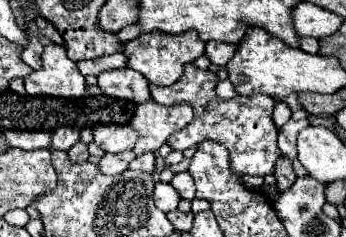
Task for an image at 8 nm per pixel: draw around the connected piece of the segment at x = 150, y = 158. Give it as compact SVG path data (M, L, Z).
M153 154L137 156L137 158L129 164L129 168L131 168L131 170L143 170L143 172L153 174L153 172L155 172L155 156L153 156Z

